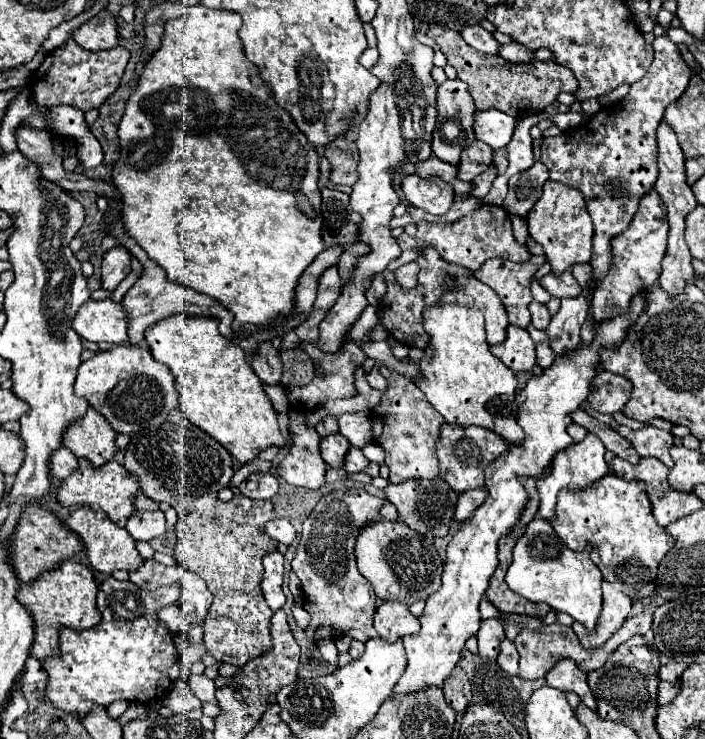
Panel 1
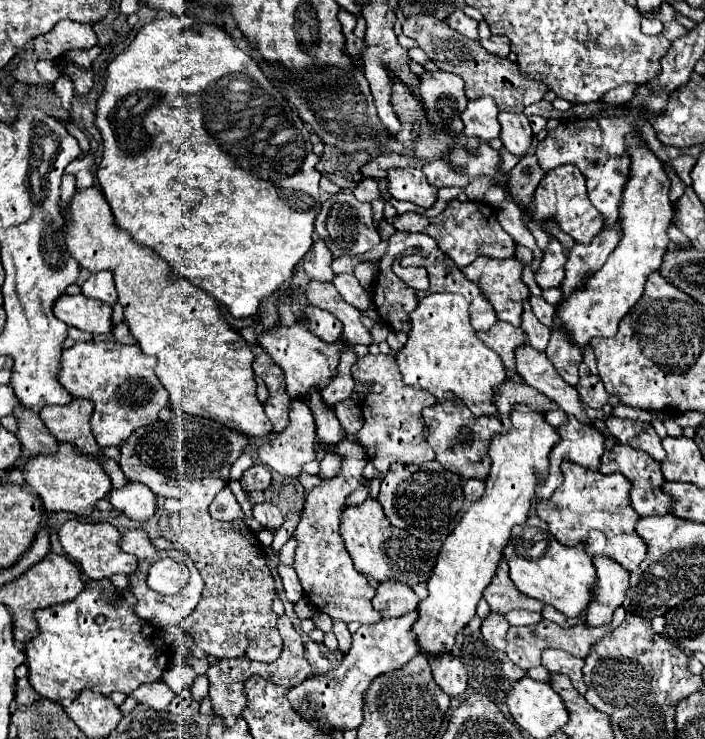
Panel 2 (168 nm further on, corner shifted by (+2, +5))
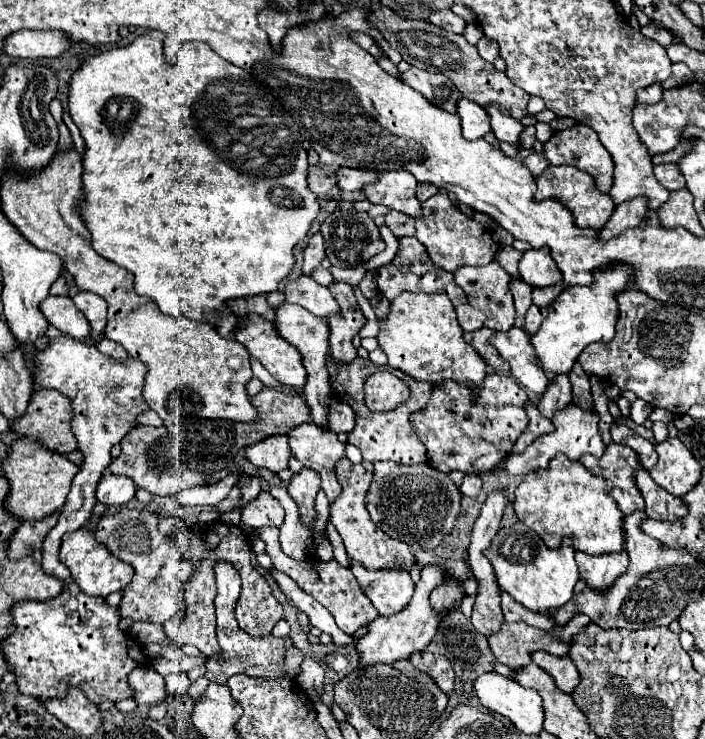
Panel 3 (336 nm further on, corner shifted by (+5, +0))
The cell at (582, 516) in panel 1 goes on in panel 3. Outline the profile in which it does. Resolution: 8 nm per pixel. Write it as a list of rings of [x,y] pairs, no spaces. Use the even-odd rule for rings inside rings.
[[[563,453],[549,461],[547,469],[535,469],[525,475],[515,491],[515,515],[521,523],[533,529],[545,545],[557,547],[563,537],[571,537],[573,547],[589,553],[613,553],[623,545],[623,513],[609,497],[609,483],[603,477],[591,475],[579,461],[567,459]]]

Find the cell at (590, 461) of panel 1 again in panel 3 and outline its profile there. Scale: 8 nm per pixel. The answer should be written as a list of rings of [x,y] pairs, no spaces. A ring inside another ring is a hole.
[[[567,405],[561,413],[555,413],[551,421],[555,425],[555,431],[535,439],[523,453],[509,455],[507,463],[505,463],[505,471],[523,471],[521,475],[525,475],[533,469],[549,465],[549,459],[553,459],[557,453],[565,453],[569,459],[579,459],[583,453],[591,453],[595,457],[601,457],[601,453],[605,451],[605,443],[601,441],[601,435],[597,429],[599,415],[595,411],[585,411],[577,405]]]

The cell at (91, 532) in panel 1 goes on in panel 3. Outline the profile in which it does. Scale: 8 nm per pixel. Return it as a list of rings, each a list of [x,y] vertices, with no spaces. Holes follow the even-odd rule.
[[[87,529],[67,533],[61,541],[59,557],[61,557],[61,563],[67,565],[67,569],[71,571],[71,577],[77,583],[77,587],[83,593],[93,597],[107,597],[113,591],[121,591],[133,579],[133,567],[113,557],[103,545],[95,541],[93,531],[87,531]]]

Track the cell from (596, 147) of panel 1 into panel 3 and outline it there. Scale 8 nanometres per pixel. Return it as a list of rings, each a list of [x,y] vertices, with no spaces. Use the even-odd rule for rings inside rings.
[[[573,125],[571,129],[553,133],[551,139],[545,143],[543,155],[549,159],[551,165],[573,165],[573,167],[593,175],[597,189],[601,189],[603,193],[609,191],[609,185],[613,183],[613,161],[609,157],[609,151],[601,145],[597,133],[593,129],[589,129],[587,125]]]

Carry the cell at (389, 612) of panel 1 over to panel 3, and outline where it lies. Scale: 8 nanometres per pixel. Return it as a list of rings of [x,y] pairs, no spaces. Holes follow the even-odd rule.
[[[353,561],[351,571],[379,615],[399,613],[413,595],[413,581],[405,569],[369,571]]]

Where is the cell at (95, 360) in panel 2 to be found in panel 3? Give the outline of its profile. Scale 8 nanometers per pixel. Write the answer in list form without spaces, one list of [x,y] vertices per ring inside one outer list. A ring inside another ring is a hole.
[[[71,337],[49,339],[47,347],[43,351],[35,351],[31,359],[33,365],[37,367],[35,385],[55,389],[71,401],[73,407],[71,431],[77,437],[77,445],[83,455],[83,463],[79,465],[79,473],[73,479],[71,491],[63,505],[63,513],[57,525],[47,533],[43,541],[43,571],[69,585],[71,573],[59,561],[61,537],[69,531],[81,529],[87,523],[87,519],[91,517],[91,509],[97,503],[95,499],[97,481],[101,479],[103,471],[111,461],[111,453],[109,453],[111,447],[117,445],[129,433],[129,429],[137,425],[137,415],[149,409],[145,407],[145,401],[141,401],[141,389],[145,383],[145,365],[141,365],[139,361],[131,361],[131,357],[125,363],[113,361],[111,357],[99,353],[95,345],[91,345],[89,341],[77,341]]]

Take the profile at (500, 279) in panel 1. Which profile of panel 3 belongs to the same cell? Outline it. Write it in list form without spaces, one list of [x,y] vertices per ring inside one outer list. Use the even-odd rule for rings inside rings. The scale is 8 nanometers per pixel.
[[[491,261],[489,265],[483,265],[483,267],[461,267],[453,275],[455,275],[455,283],[465,291],[469,305],[485,313],[487,317],[485,327],[493,331],[505,331],[513,327],[515,305],[513,305],[513,295],[509,291],[511,275],[497,261]]]

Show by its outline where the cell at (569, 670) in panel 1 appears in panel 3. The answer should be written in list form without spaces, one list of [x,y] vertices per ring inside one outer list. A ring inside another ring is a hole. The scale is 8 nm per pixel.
[[[535,651],[531,655],[533,663],[537,663],[543,671],[547,671],[555,685],[565,691],[565,693],[571,693],[577,685],[579,685],[579,673],[577,673],[577,667],[573,665],[573,661],[569,657],[555,657],[555,655],[549,655],[545,651]]]

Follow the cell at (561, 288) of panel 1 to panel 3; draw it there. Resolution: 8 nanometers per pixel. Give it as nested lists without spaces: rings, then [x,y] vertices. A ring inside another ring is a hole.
[[[529,249],[519,261],[519,275],[525,283],[533,287],[549,287],[561,281],[561,271],[557,269],[549,249]]]

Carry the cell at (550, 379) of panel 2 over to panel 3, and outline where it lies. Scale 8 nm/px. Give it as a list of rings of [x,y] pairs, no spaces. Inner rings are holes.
[[[519,327],[493,333],[489,337],[489,343],[511,365],[511,373],[519,385],[537,395],[545,393],[547,389],[545,373],[541,365],[537,365],[537,359],[533,357],[533,347],[529,345],[529,337]]]

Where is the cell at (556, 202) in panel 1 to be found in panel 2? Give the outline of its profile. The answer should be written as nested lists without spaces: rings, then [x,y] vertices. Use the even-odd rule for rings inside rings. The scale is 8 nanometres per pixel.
[[[572,164],[560,166],[552,172],[546,172],[542,178],[542,184],[534,192],[534,214],[532,220],[540,226],[544,222],[554,222],[562,232],[568,232],[574,242],[578,244],[590,244],[592,238],[602,230],[604,218],[596,208],[592,208],[588,196],[586,196],[586,180],[580,174],[580,170]]]

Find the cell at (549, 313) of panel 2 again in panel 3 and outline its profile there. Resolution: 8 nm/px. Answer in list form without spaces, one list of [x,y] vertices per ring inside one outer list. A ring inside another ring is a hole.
[[[531,305],[529,311],[527,311],[527,315],[525,315],[525,323],[523,323],[521,329],[523,329],[527,335],[533,335],[535,329],[537,329],[537,327],[541,325],[541,321],[545,319],[545,315],[547,315],[547,307]]]

